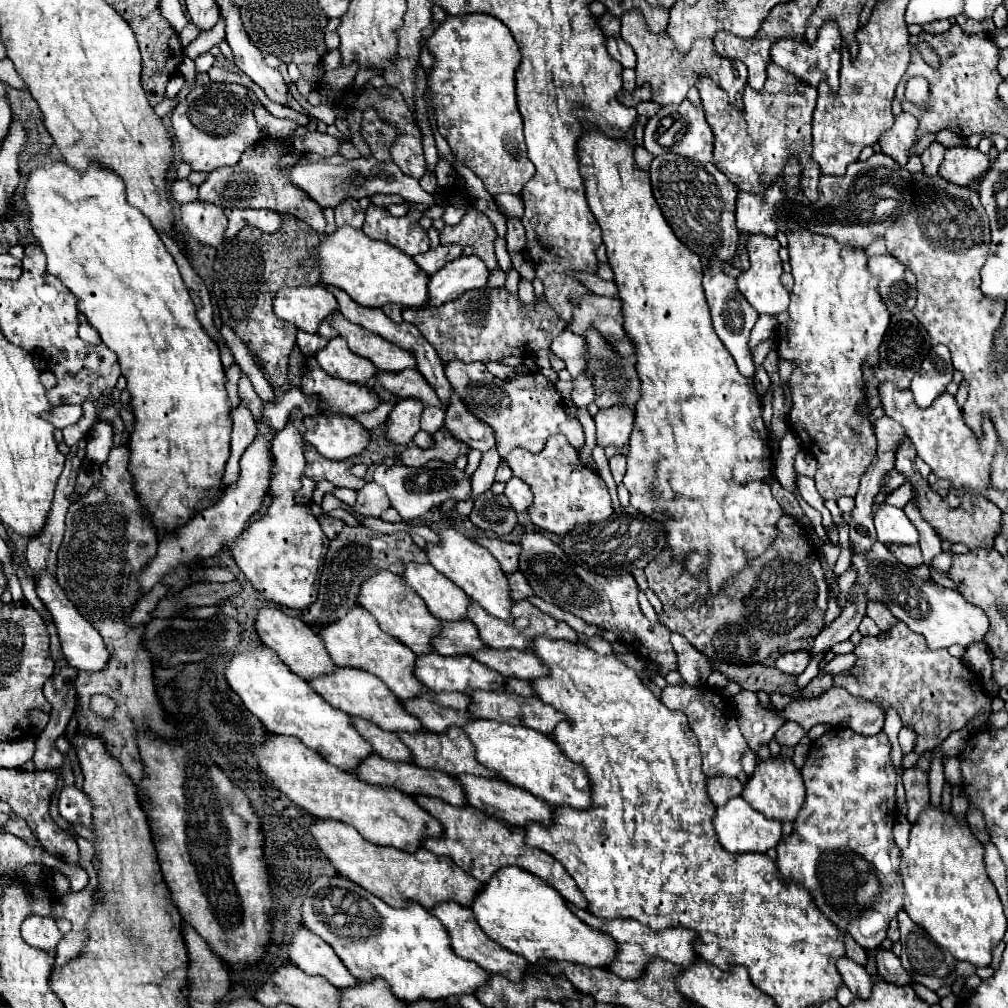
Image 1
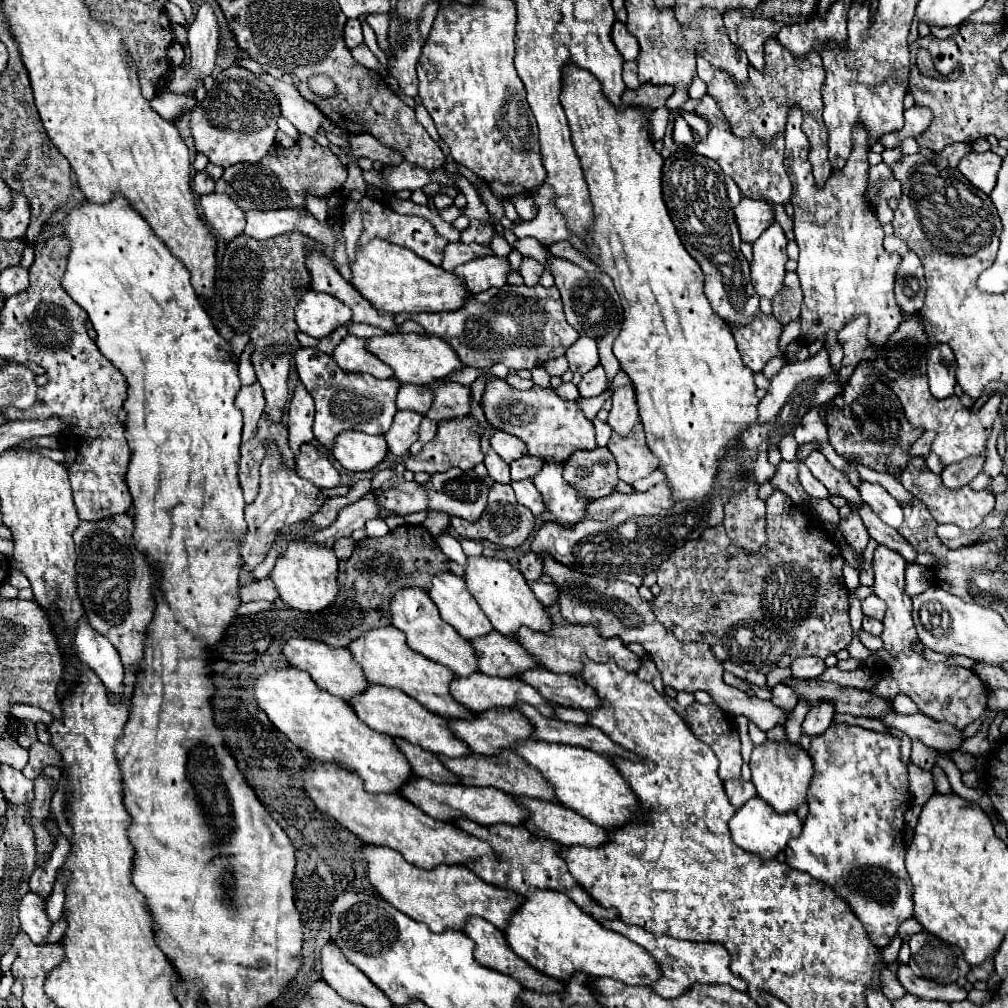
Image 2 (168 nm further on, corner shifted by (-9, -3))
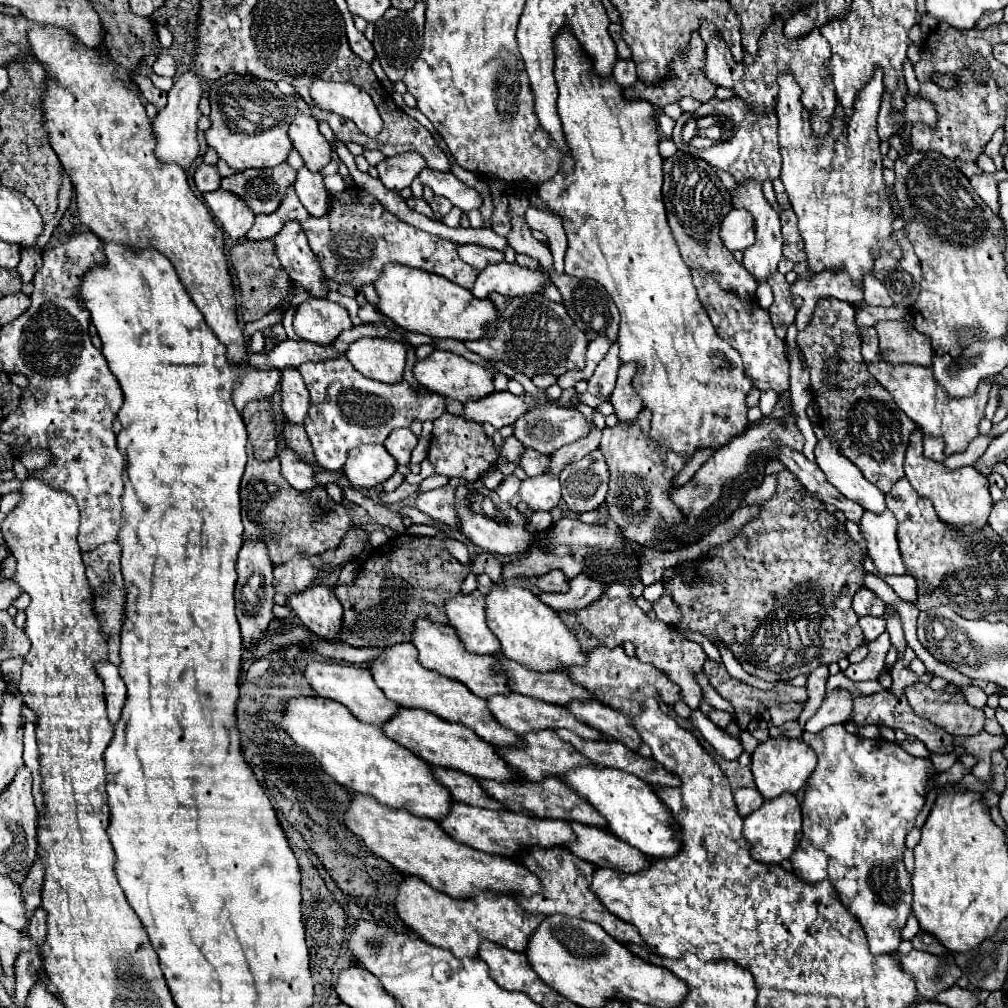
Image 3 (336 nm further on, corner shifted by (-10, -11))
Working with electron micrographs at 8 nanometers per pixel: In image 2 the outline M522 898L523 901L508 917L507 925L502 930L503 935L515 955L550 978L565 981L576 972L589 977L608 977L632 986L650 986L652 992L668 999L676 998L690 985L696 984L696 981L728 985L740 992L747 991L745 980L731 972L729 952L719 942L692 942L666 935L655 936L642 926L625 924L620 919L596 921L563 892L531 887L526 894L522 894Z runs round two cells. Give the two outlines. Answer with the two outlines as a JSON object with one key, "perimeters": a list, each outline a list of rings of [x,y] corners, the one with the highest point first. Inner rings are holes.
{"perimeters":[[[[531,887],[522,898],[502,931],[511,951],[535,970],[559,981],[579,972],[589,977],[613,978],[632,986],[650,986],[660,976],[659,966],[647,950],[622,934],[604,928],[567,894]]],[[[602,919],[600,924],[604,928],[629,938],[635,944],[643,947],[644,950],[647,950],[648,955],[656,960],[660,976],[657,977],[656,981],[652,981],[650,988],[652,988],[652,992],[663,996],[663,998],[676,998],[690,985],[696,984],[696,981],[728,985],[740,992],[747,991],[745,980],[738,978],[731,972],[729,952],[719,942],[692,942],[666,935],[655,936],[642,926],[625,924],[620,919]]]]}

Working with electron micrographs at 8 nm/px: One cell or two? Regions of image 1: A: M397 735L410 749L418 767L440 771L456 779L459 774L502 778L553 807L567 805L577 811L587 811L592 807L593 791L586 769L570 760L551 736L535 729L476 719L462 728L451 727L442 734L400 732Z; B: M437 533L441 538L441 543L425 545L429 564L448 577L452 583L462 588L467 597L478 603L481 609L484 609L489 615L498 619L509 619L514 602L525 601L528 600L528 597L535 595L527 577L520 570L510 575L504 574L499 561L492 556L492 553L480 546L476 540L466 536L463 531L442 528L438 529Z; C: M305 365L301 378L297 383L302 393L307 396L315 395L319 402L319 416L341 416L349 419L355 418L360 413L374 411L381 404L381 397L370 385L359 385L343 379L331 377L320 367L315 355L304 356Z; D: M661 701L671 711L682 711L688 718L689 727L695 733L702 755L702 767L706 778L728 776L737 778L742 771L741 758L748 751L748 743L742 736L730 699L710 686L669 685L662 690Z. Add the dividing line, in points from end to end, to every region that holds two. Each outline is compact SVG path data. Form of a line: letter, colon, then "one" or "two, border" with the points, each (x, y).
A: two, border (462, 728), (474, 747), (474, 755), (477, 760), (499, 777)
B: two, border (507, 575), (506, 580), (509, 583), (510, 595), (514, 601)
C: one
D: one

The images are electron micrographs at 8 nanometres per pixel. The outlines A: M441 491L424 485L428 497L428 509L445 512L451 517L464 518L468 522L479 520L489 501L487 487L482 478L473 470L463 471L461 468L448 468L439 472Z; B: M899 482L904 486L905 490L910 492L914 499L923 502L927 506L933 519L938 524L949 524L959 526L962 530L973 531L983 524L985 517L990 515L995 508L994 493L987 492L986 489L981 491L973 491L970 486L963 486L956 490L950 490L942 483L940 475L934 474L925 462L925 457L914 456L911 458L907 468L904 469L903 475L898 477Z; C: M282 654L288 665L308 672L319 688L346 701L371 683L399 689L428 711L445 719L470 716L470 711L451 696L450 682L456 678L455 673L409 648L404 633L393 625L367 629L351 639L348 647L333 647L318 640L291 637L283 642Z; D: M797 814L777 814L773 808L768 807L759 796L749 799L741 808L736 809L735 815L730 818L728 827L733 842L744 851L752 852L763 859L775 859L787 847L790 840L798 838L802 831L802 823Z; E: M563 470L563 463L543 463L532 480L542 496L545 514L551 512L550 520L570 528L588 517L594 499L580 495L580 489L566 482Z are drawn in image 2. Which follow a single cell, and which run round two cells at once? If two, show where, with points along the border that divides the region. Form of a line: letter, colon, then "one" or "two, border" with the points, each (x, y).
A: one
B: one
C: two, border (348, 647), (350, 654), (368, 682)
D: one
E: one

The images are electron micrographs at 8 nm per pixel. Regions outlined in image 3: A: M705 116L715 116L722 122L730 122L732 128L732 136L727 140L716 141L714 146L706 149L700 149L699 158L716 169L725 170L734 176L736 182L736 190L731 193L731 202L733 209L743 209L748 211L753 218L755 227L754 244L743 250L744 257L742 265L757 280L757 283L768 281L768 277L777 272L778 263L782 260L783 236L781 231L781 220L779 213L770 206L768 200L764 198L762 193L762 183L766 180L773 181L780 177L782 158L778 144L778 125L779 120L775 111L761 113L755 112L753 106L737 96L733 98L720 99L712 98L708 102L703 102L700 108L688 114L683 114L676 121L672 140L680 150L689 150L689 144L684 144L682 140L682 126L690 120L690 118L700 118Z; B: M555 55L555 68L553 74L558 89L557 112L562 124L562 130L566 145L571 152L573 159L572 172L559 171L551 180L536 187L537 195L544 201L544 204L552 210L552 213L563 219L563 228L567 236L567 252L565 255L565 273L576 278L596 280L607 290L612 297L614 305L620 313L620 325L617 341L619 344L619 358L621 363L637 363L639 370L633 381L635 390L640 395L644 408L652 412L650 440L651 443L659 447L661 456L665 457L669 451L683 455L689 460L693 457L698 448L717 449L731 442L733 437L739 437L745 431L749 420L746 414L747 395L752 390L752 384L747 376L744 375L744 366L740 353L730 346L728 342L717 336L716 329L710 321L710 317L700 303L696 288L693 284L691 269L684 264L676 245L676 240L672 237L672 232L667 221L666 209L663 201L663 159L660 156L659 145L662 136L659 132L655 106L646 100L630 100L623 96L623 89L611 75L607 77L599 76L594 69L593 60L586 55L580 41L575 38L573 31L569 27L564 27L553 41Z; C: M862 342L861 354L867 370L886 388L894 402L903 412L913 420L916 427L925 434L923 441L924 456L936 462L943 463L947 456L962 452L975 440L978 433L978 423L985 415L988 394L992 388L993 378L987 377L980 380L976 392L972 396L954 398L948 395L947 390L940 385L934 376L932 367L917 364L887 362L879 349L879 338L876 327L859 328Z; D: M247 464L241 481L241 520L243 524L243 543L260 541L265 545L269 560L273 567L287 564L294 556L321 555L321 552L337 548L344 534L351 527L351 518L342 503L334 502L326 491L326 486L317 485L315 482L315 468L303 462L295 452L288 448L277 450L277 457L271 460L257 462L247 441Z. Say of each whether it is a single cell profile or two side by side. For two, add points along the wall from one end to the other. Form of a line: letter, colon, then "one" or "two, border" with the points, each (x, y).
A: two, border (738, 183), (750, 178), (757, 180), (761, 184)
B: one
C: two, border (925, 436), (939, 436), (943, 440), (944, 452), (947, 455)
D: two, border (277, 457), (280, 474), (295, 489), (307, 491), (317, 485)

